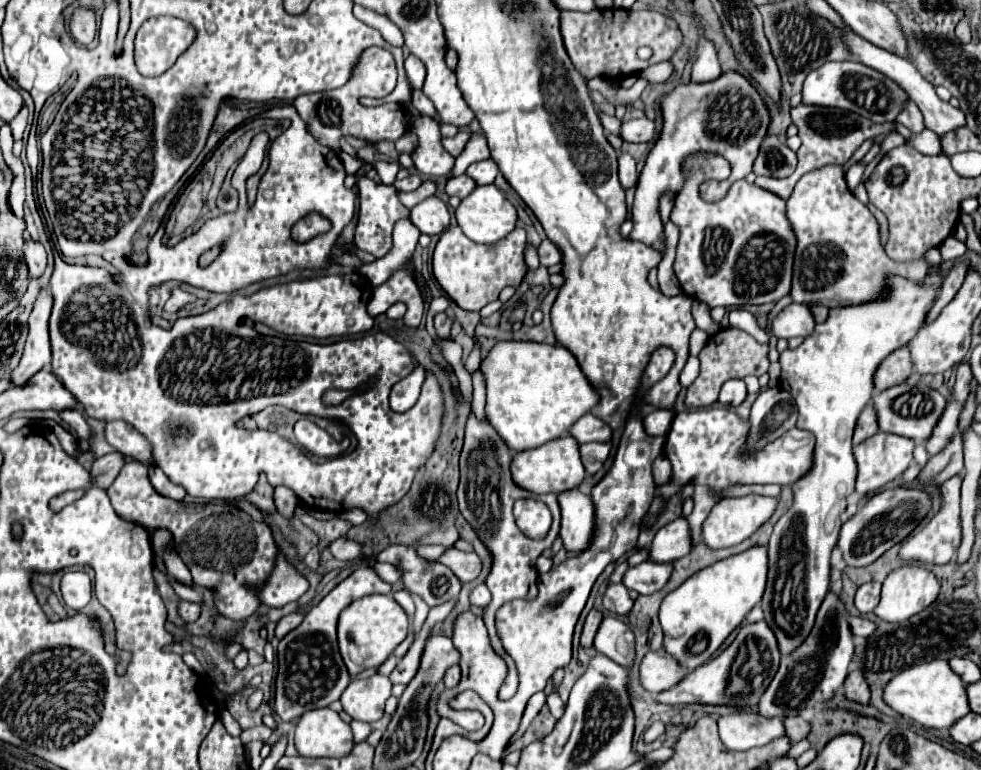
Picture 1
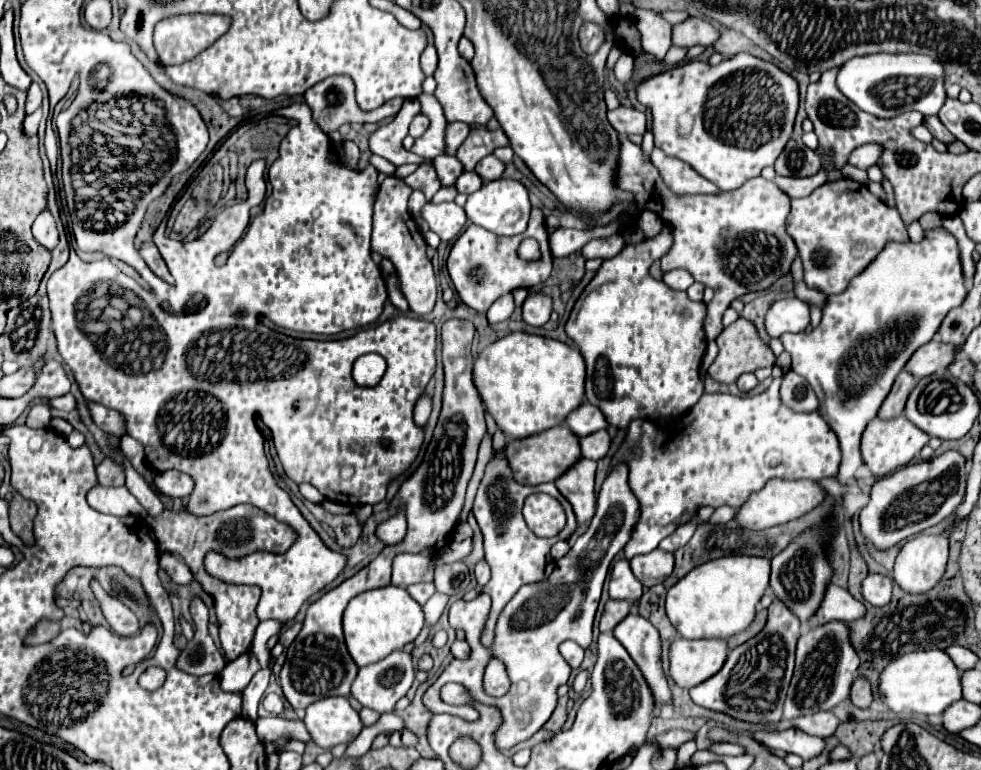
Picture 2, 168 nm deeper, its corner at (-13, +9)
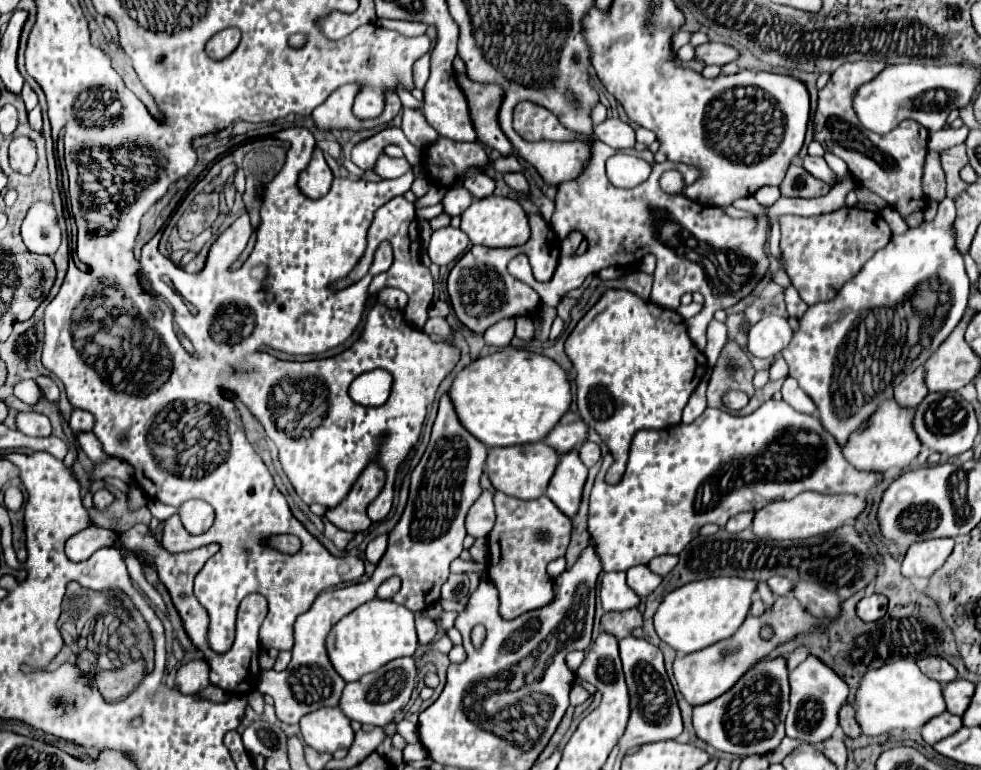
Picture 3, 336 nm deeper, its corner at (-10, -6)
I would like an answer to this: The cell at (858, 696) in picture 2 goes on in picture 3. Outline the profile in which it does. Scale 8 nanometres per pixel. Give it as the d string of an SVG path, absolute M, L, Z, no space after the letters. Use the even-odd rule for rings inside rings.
M845 704L841 710L839 710L839 726L843 728L843 732L849 736L849 738L857 738L861 734L861 728L855 720L855 710L853 706Z

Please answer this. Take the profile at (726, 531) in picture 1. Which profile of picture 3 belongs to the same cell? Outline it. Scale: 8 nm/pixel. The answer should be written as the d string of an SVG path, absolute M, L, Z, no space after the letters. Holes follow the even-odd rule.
M803 492L801 496L795 496L793 500L781 500L767 504L759 512L755 512L753 520L753 532L761 538L771 538L771 540L797 540L797 538L809 538L825 532L833 532L841 528L845 522L855 520L867 506L865 496L855 496L855 494L837 494L837 496L827 496L819 492Z

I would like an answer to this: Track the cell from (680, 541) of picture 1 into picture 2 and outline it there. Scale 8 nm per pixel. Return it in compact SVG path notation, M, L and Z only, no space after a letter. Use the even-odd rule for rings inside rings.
M718 507L718 509L712 513L712 517L708 519L708 523L710 523L710 525L728 523L728 521L732 521L732 519L734 519L734 513L736 513L736 509L734 509L734 507Z

